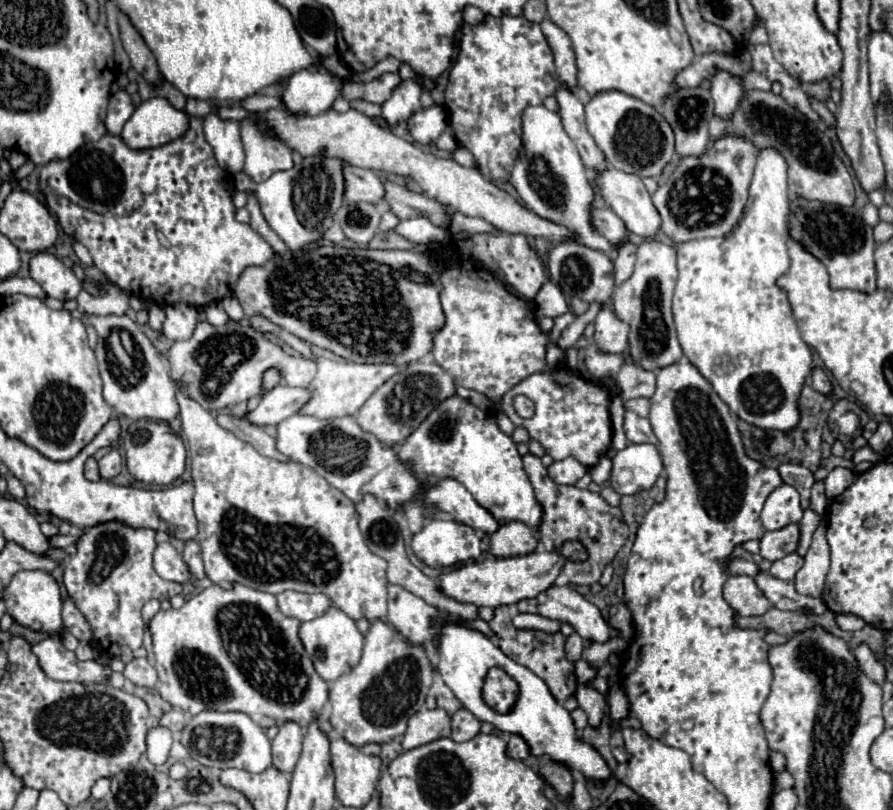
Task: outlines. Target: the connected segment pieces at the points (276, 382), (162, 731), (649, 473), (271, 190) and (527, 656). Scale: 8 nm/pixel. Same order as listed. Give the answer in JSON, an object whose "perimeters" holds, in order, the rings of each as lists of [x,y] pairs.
{"perimeters":[[[[268,368],[268,370],[264,372],[262,392],[260,392],[258,396],[254,396],[254,398],[258,398],[258,402],[260,402],[264,394],[268,394],[272,388],[276,388],[276,386],[280,386],[280,384],[282,384],[282,374],[280,374],[280,370],[278,370],[278,368]]],[[[156,726],[148,732],[146,736],[146,746],[148,746],[148,760],[156,766],[164,764],[168,760],[168,752],[170,752],[170,744],[172,744],[172,734],[168,728],[164,726]]],[[[628,444],[614,456],[610,484],[620,496],[636,494],[652,488],[660,472],[662,458],[654,444]]],[[[318,154],[318,156],[302,158],[300,170],[296,158],[296,164],[290,170],[278,170],[268,180],[259,184],[254,183],[243,172],[234,175],[234,180],[236,190],[256,194],[266,222],[294,252],[310,242],[320,240],[322,234],[332,226],[334,214],[338,212],[344,196],[342,170],[344,170],[344,160]]],[[[508,606],[494,608],[494,618],[488,622],[488,626],[496,634],[500,650],[508,658],[512,658],[514,662],[530,668],[536,676],[540,676],[548,684],[550,692],[554,694],[554,698],[560,704],[564,704],[570,696],[574,696],[574,692],[578,688],[578,682],[576,682],[576,674],[574,674],[574,662],[566,658],[566,650],[564,650],[566,636],[562,632],[550,634],[550,632],[544,632],[544,630],[532,630],[532,628],[520,630],[512,624],[512,618],[508,614]]]]}

